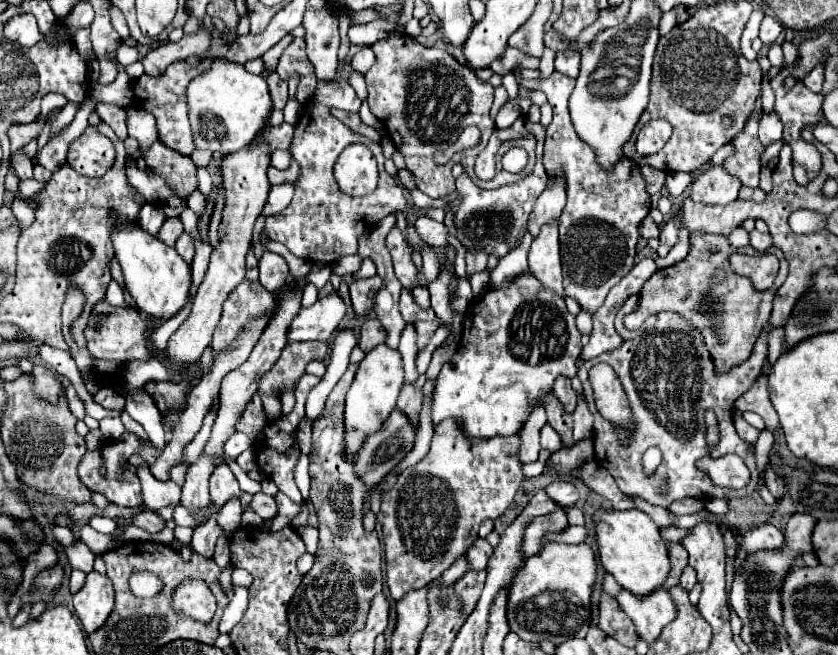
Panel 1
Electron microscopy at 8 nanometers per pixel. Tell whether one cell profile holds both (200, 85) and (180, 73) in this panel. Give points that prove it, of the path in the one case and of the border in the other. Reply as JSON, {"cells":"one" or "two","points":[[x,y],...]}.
{"cells":"two","points":[[195,146],[188,119],[186,91],[189,82],[210,66],[210,58]]}

